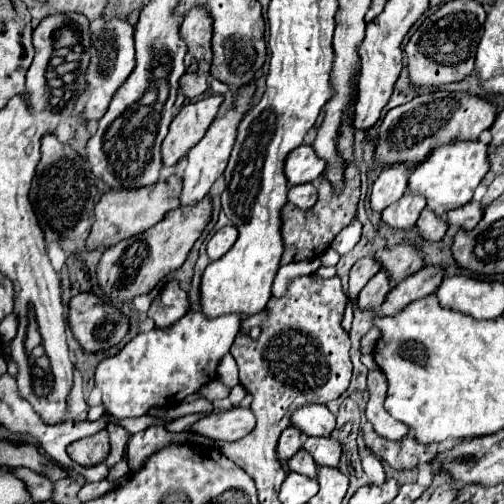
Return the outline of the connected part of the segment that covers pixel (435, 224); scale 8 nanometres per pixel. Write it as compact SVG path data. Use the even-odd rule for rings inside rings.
M425 208L417 220L417 230L423 240L439 242L447 232L447 224L441 218L437 218L429 208Z

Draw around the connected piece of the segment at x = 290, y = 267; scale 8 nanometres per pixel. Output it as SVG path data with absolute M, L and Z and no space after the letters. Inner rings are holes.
M315 258L315 260L305 260L305 262L291 262L291 264L285 264L279 268L279 274L275 278L275 284L273 284L273 296L281 296L285 294L285 290L289 288L289 284L299 278L299 276L307 276L311 272L315 272L317 268L321 266L321 260Z

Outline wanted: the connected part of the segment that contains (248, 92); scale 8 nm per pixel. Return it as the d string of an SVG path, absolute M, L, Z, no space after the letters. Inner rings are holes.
M253 86L249 88L243 88L235 94L235 110L229 110L223 118L217 118L207 134L199 140L199 144L195 144L189 154L187 154L187 166L183 170L183 190L181 190L181 206L187 208L187 206L195 206L199 204L203 198L209 196L209 190L213 186L213 182L225 172L227 168L227 160L229 160L229 154L231 154L231 148L235 144L235 136L237 136L237 124L241 122L243 114L247 112L249 104L251 104L251 98L253 98Z

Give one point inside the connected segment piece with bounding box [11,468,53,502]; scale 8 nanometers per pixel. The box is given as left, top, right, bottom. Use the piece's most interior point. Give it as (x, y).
(40, 488)

